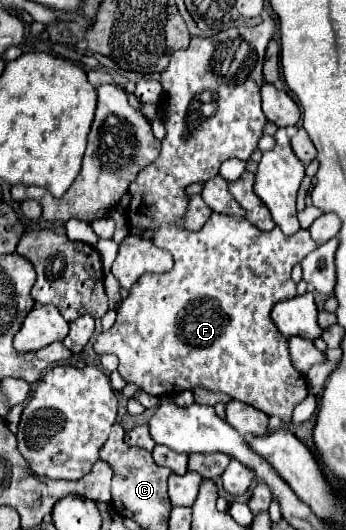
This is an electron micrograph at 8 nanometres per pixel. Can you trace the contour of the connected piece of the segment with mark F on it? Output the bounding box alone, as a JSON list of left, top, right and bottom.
[93,18,317,424]

